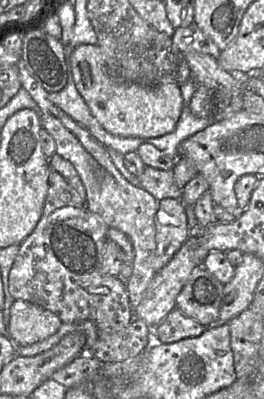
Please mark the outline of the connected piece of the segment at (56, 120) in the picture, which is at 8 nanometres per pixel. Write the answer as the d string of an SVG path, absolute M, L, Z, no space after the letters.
M21 58L16 65L21 86L40 109L42 127L50 133L56 143L56 153L74 166L84 185L87 209L99 216L108 227L122 231L131 240L134 249L132 274L125 284L129 305L134 314L134 309L142 300L155 274L153 263L156 254L155 215L158 201L139 184L131 184L124 178L113 164L107 148L49 99L49 93L29 73Z

